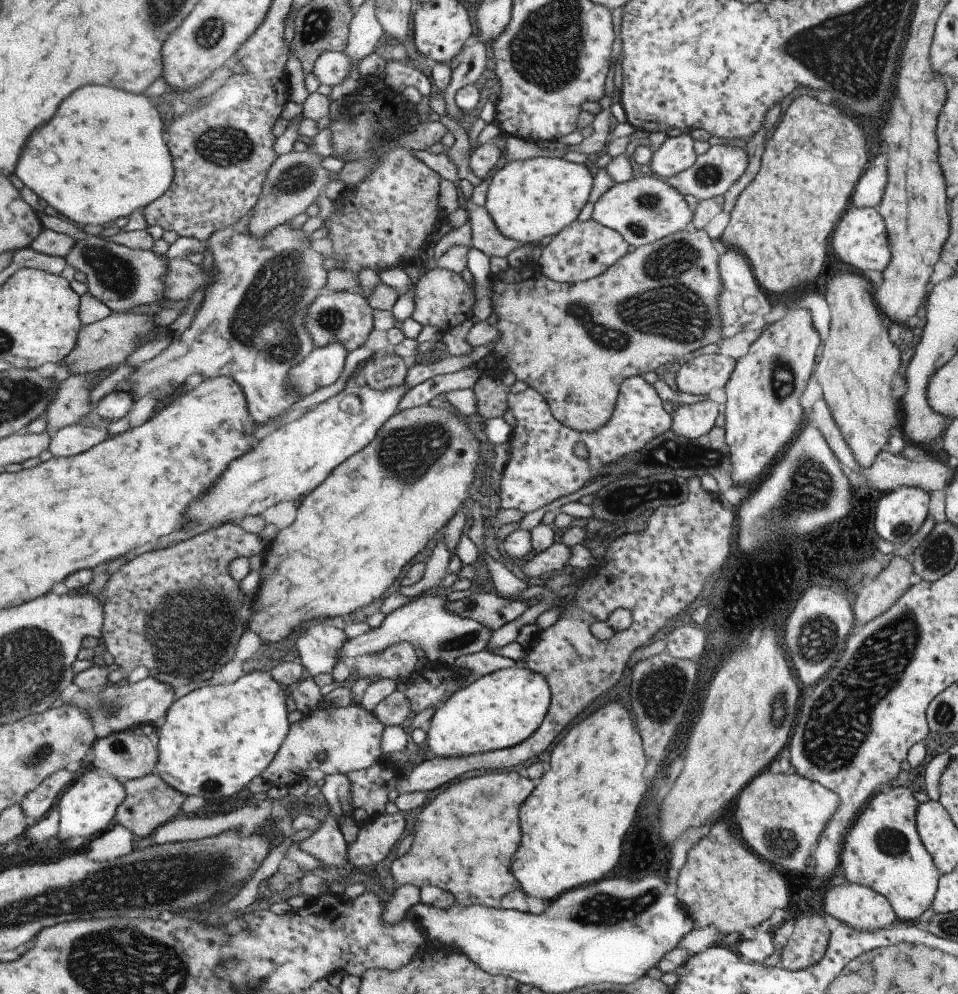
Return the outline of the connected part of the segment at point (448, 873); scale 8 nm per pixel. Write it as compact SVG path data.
M495 772L487 776L467 778L457 784L451 784L445 792L441 792L433 802L421 808L413 828L413 844L409 854L393 862L393 878L401 886L437 886L457 896L457 904L471 906L489 906L501 908L503 900L521 888L519 878L511 872L511 860L521 846L521 824L519 810L523 802L531 796L537 784L531 778L523 778L517 772Z

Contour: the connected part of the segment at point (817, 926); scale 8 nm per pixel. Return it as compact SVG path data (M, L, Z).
M807 916L795 922L787 944L783 946L779 964L783 970L799 972L817 964L829 944L831 932L825 926L823 916Z

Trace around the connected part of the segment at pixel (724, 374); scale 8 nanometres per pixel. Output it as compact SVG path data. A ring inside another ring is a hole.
M705 354L691 358L681 364L675 374L675 384L679 392L687 394L709 394L713 388L721 388L731 378L737 360L721 354Z

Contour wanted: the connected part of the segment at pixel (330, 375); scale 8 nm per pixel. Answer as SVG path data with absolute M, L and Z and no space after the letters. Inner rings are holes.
M343 342L327 344L327 348L315 346L315 352L291 370L291 388L295 388L295 394L305 398L319 388L337 382L345 372L349 352L351 350Z

